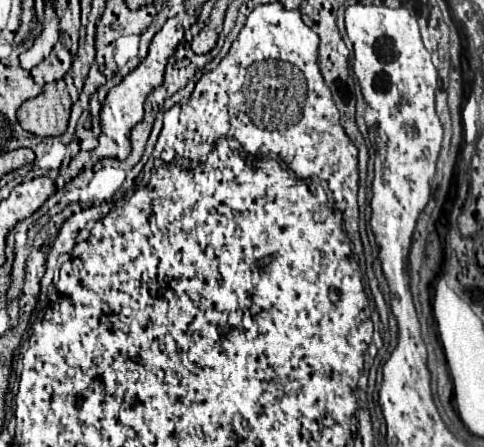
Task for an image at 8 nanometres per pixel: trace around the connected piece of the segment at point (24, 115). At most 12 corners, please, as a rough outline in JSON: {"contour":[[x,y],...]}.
{"contour":[[55,84],[27,100],[17,118],[37,136],[67,130],[71,100]]}

